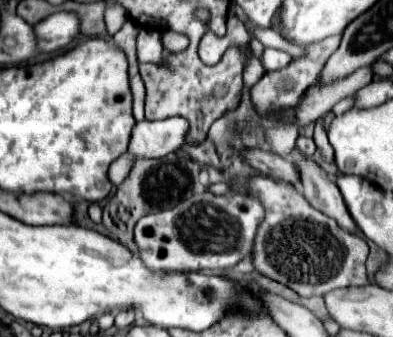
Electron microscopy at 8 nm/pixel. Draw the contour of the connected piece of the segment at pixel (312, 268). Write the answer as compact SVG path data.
M254 177L250 181L250 187L252 187L252 195L256 199L260 199L264 209L266 209L266 217L264 217L262 225L258 227L258 235L256 235L254 251L252 251L254 253L254 267L262 275L288 285L290 289L294 289L302 297L326 295L334 289L368 283L366 267L364 267L366 257L368 257L368 245L366 245L364 239L344 231L342 227L338 227L338 223L334 219L330 219L324 213L320 213L318 209L314 209L304 199L304 195L288 183L274 181L272 177Z

